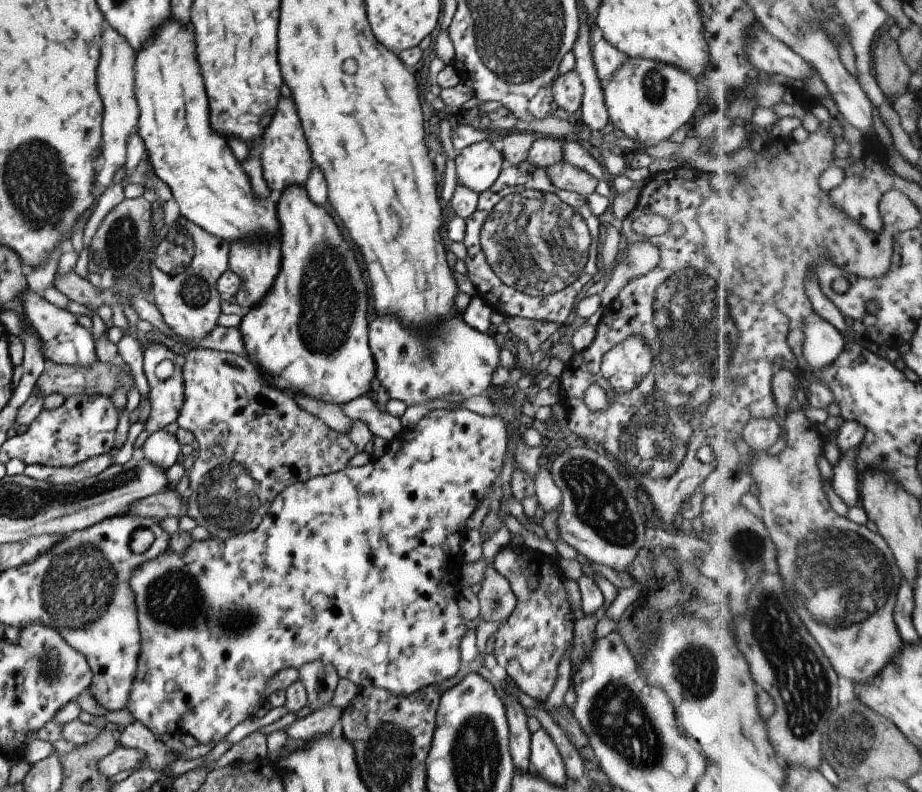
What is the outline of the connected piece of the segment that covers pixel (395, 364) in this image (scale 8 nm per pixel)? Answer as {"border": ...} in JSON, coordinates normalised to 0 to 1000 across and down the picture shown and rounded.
{"border":[[[427,399],[408,402],[401,409],[400,437],[406,451],[411,485],[419,490],[423,504],[439,508],[443,513],[461,510],[486,499],[500,499],[505,505],[514,500],[527,499],[527,495],[535,489],[534,475],[542,458],[543,439],[536,431],[535,422],[518,419],[497,402],[490,402],[488,407],[479,407],[473,422],[453,422],[449,417],[436,414],[436,409],[432,409]]]}

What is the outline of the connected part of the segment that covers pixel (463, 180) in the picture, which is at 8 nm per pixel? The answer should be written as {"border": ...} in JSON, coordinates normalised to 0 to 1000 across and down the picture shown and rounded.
{"border":[[[523,177],[510,182],[499,188],[493,199],[496,232],[523,245],[539,229],[549,208],[539,179]]]}

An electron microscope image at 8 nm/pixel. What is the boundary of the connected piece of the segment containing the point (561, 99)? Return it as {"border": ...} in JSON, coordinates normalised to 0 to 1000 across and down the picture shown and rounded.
{"border":[[[623,87],[605,96],[599,109],[599,126],[603,129],[603,134],[621,144],[628,145],[632,119],[629,96]]]}

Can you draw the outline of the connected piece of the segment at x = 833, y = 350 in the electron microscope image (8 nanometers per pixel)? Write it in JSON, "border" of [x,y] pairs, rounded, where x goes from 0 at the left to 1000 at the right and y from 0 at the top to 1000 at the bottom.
{"border":[[[886,400],[872,414],[872,449],[883,467],[895,467],[913,449],[919,432],[905,408],[894,402],[887,405]]]}

